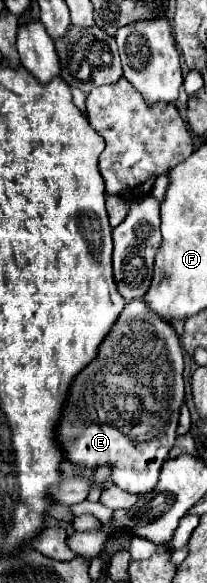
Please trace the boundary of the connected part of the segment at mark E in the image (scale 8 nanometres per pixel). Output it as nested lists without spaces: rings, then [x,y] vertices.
[[[145,300],[127,302],[111,334],[101,342],[99,354],[91,366],[83,368],[71,382],[67,402],[63,404],[63,418],[59,418],[57,438],[63,446],[63,458],[75,466],[111,468],[111,484],[129,494],[147,494],[159,480],[159,470],[167,460],[169,450],[177,438],[179,410],[183,404],[183,352],[175,328],[157,316]]]

